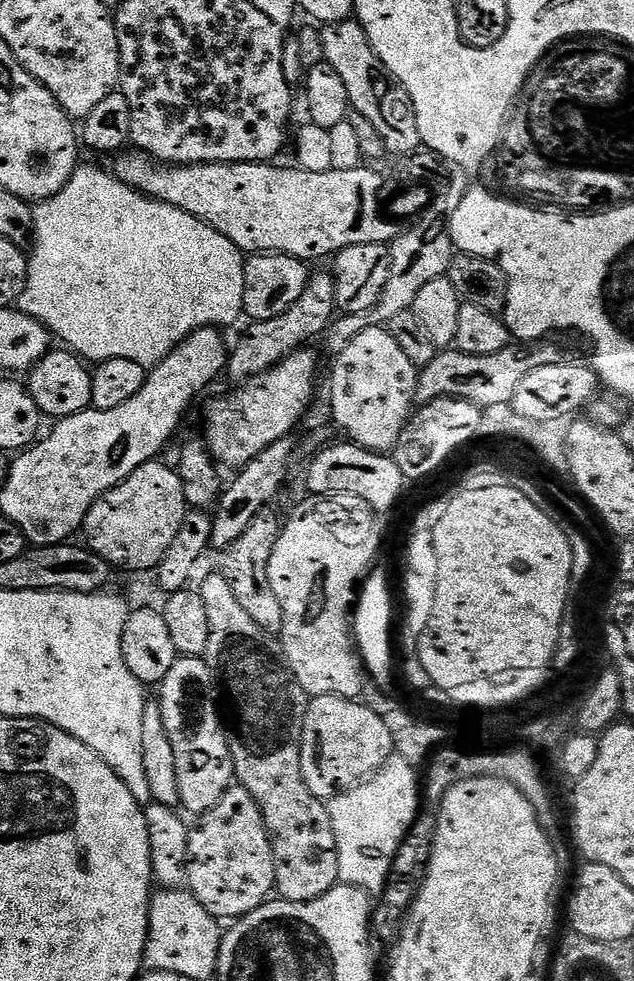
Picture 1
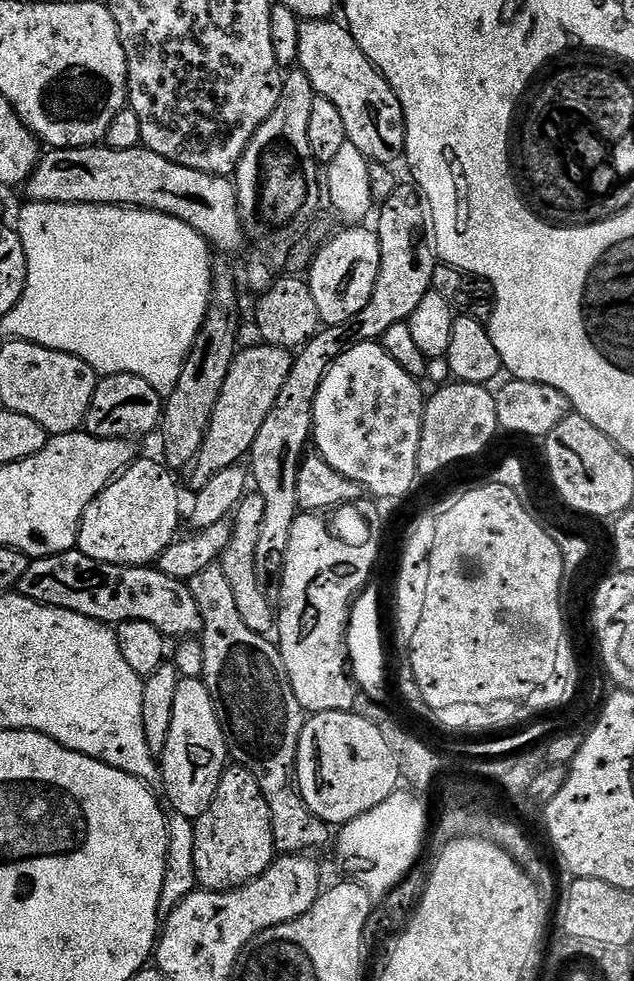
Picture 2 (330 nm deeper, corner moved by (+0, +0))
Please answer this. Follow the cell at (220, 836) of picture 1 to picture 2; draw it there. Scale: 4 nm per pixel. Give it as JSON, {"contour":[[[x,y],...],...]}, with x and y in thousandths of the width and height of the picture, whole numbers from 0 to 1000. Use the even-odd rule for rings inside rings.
{"contour":[[[383,781],[355,782],[338,818],[306,844],[309,865],[303,878],[314,904],[330,909],[363,909],[405,897],[429,882],[435,869],[432,850],[423,852],[427,837],[426,822],[402,789]]]}

